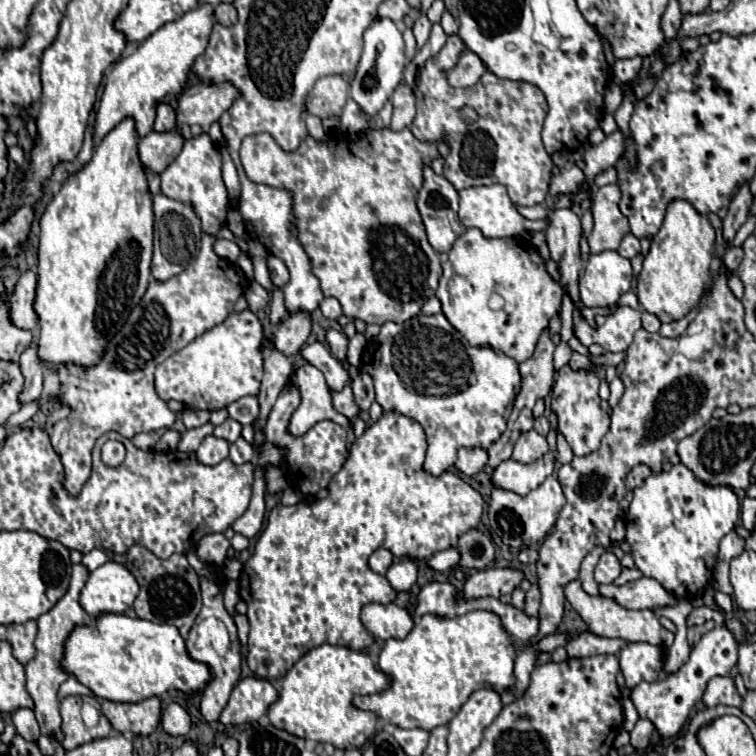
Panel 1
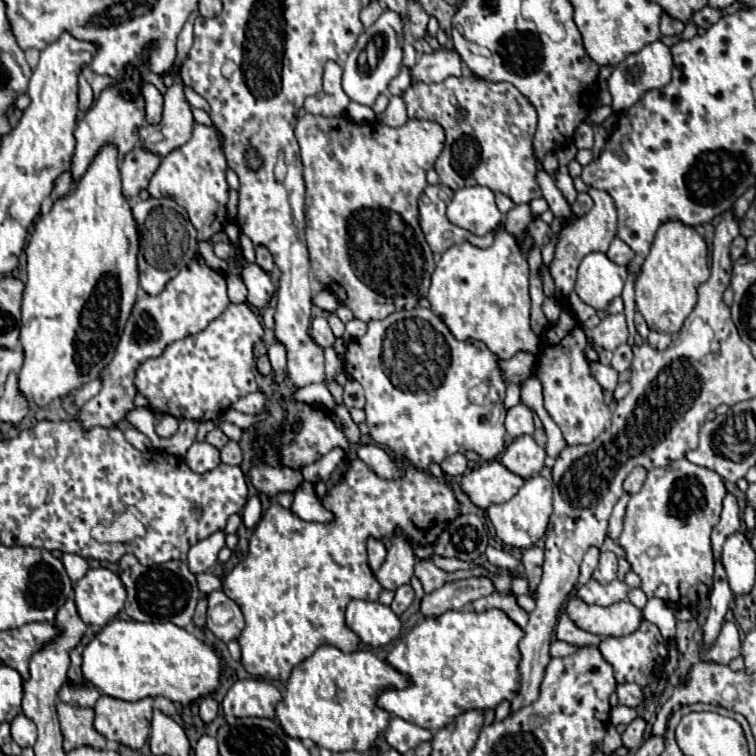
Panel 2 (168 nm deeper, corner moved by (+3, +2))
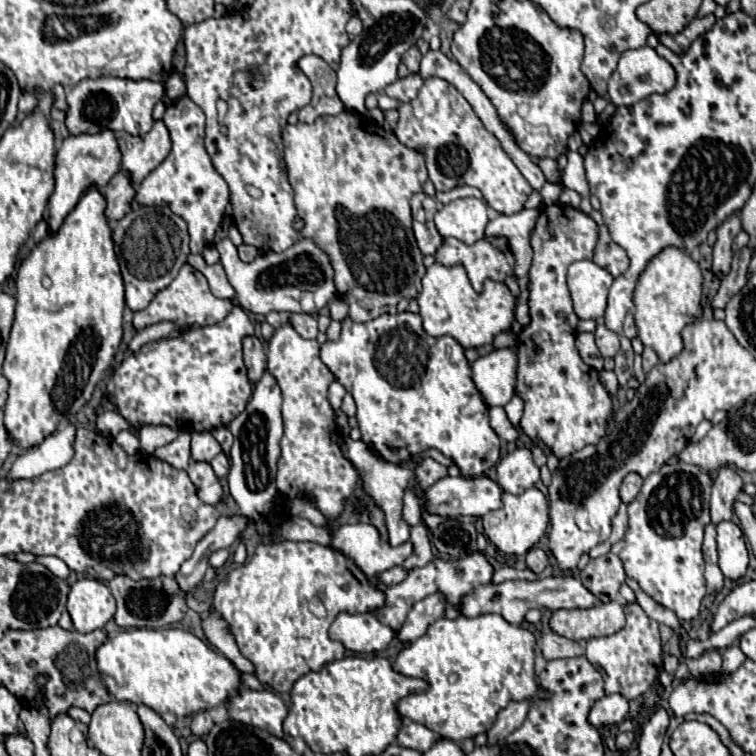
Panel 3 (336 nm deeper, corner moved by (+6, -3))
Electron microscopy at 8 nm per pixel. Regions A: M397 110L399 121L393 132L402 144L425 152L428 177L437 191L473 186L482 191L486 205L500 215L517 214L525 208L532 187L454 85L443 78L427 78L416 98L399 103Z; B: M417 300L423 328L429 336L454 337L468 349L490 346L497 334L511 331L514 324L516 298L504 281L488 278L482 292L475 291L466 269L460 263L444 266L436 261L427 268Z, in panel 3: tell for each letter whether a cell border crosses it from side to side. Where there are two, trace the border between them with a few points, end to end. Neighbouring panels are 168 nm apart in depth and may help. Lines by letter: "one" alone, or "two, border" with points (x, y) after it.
A: one
B: one

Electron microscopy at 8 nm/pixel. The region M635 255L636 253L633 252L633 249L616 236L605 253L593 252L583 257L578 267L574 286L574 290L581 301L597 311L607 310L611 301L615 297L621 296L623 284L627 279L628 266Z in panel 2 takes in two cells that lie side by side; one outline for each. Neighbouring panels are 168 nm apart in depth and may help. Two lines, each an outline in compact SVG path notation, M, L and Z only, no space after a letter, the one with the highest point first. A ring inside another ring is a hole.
M615 237L609 247L609 249L605 252L608 259L611 259L613 263L617 263L617 265L621 266L629 266L630 261L633 260L636 253L633 252L633 249L625 243L625 241L621 241L619 237Z
M589 253L579 264L574 290L586 305L607 310L611 301L621 296L627 271L628 266L613 263L605 253Z

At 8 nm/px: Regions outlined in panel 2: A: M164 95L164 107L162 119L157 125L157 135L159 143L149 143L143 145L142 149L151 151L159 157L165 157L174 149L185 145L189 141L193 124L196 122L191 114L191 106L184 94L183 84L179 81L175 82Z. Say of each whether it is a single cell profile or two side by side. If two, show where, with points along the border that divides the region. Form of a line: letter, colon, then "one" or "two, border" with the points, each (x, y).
A: one

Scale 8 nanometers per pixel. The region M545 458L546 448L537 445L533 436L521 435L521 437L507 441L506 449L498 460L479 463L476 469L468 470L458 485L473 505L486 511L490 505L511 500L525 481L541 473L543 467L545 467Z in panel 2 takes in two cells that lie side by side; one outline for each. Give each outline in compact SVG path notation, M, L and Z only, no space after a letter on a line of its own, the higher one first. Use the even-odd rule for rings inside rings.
M521 435L507 441L506 449L499 460L511 473L527 481L541 473L546 458L546 448L537 445L531 435Z
M498 459L468 470L458 485L473 505L486 511L490 505L511 500L523 483L524 479L511 473Z

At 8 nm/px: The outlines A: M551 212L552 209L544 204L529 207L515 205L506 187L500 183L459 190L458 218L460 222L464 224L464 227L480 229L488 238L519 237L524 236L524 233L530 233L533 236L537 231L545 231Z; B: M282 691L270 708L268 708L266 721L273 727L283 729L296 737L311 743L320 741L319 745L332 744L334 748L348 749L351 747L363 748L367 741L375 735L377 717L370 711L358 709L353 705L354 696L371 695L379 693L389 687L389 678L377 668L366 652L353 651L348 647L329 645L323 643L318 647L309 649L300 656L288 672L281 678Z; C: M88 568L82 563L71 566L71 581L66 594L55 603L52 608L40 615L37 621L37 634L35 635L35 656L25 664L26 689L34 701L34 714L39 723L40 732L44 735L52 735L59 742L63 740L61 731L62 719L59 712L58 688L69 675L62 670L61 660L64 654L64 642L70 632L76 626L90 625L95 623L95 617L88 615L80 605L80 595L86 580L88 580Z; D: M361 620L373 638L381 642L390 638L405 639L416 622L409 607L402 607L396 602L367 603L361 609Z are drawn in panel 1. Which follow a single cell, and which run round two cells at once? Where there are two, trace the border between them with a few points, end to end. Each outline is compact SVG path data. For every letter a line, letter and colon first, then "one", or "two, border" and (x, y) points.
A: two, border (517, 206), (517, 210), (527, 218), (540, 219), (548, 217)
B: one
C: one
D: one

